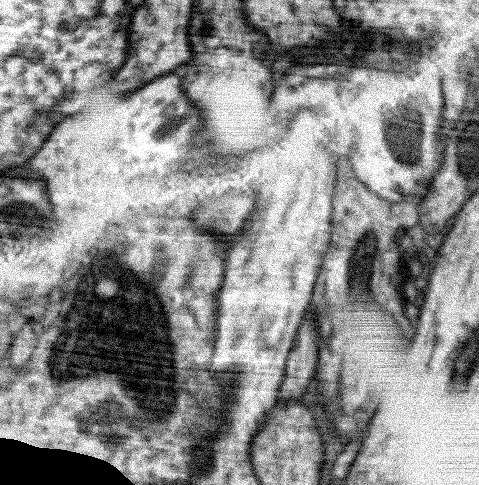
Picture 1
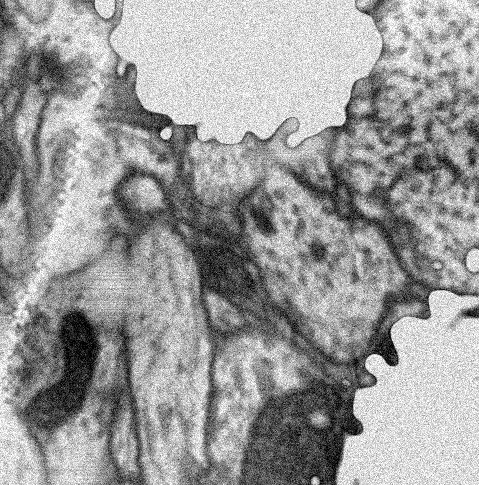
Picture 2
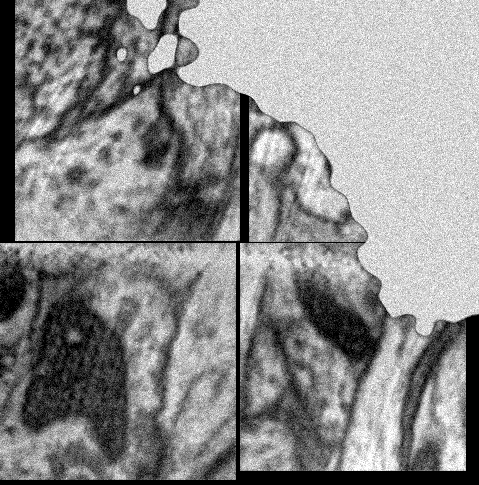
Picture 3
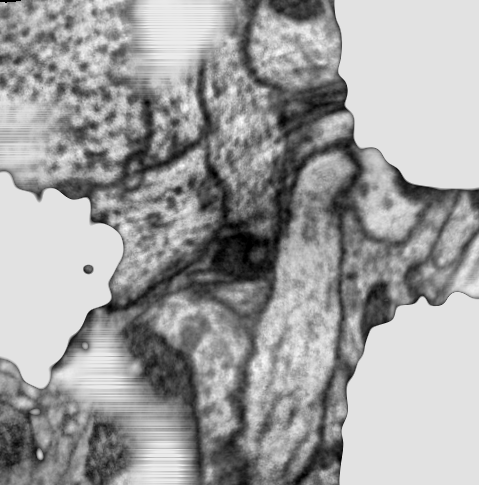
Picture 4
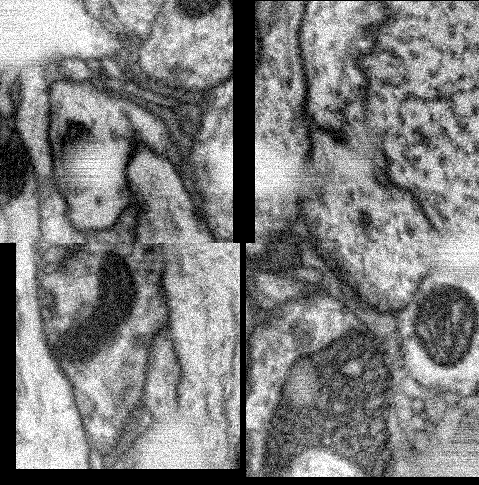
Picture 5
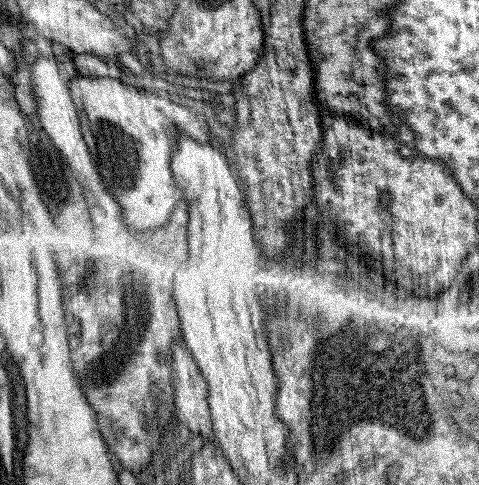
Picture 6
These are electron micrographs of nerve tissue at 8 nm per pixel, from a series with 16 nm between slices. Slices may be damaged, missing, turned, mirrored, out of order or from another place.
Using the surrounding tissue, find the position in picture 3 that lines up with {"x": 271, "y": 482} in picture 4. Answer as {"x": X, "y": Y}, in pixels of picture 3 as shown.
{"x": 182, "y": 463}

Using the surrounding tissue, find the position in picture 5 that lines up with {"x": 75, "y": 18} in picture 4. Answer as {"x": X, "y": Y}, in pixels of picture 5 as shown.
{"x": 445, "y": 26}

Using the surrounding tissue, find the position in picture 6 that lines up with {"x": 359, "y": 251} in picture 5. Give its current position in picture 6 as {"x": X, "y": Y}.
{"x": 388, "y": 237}

